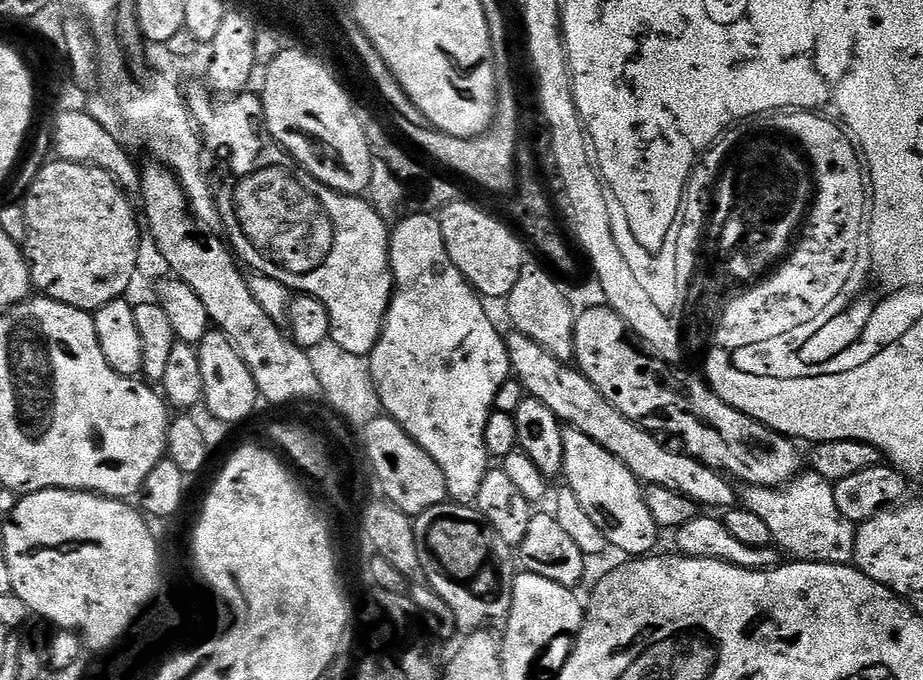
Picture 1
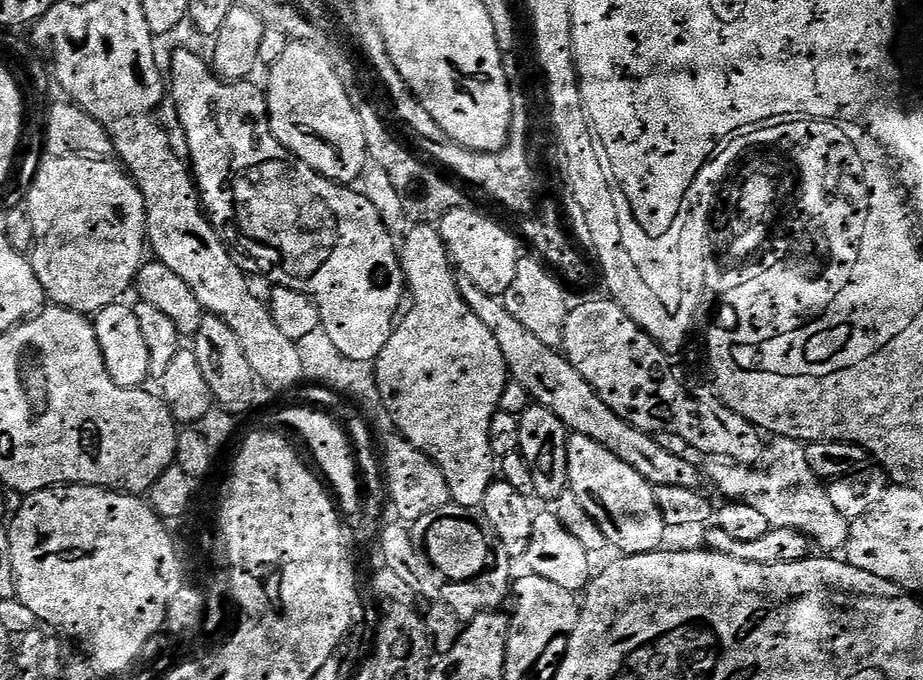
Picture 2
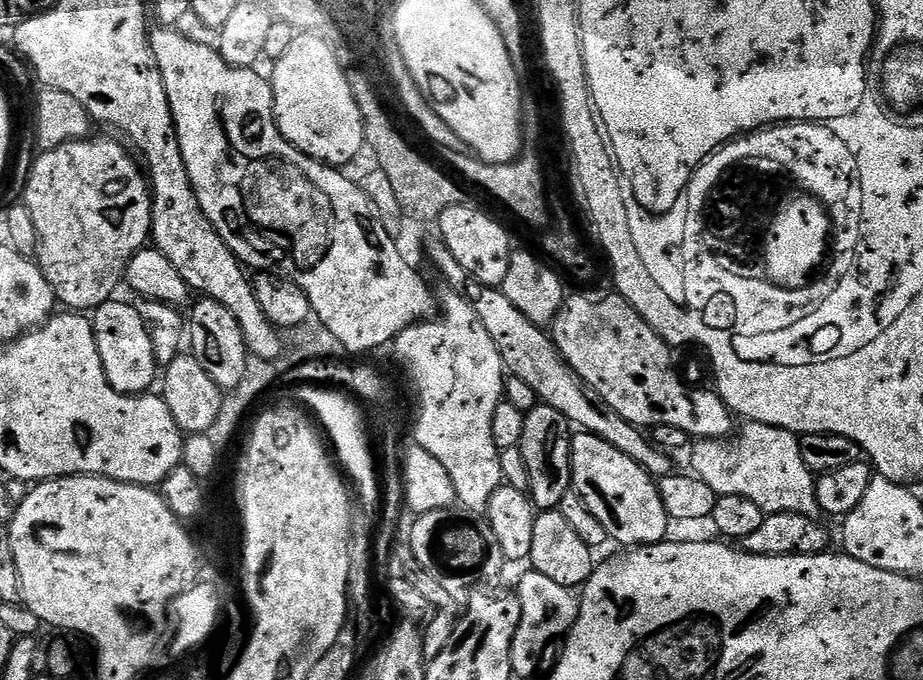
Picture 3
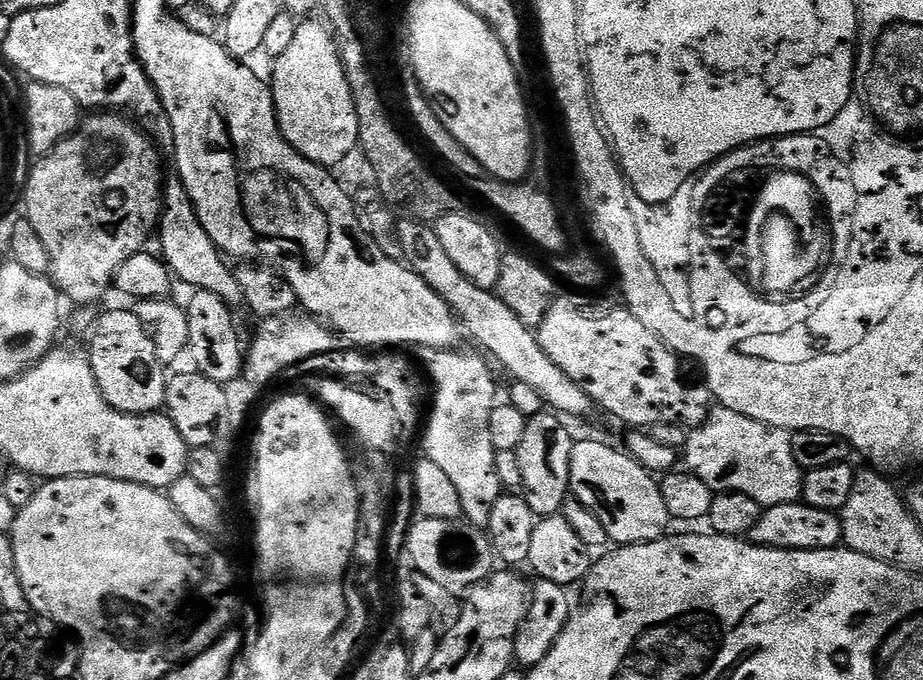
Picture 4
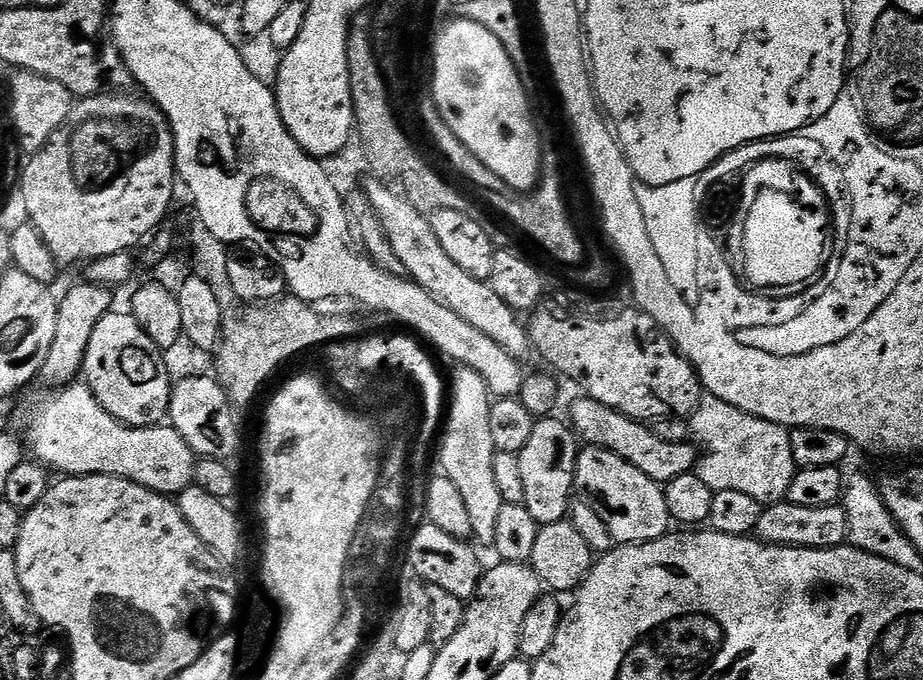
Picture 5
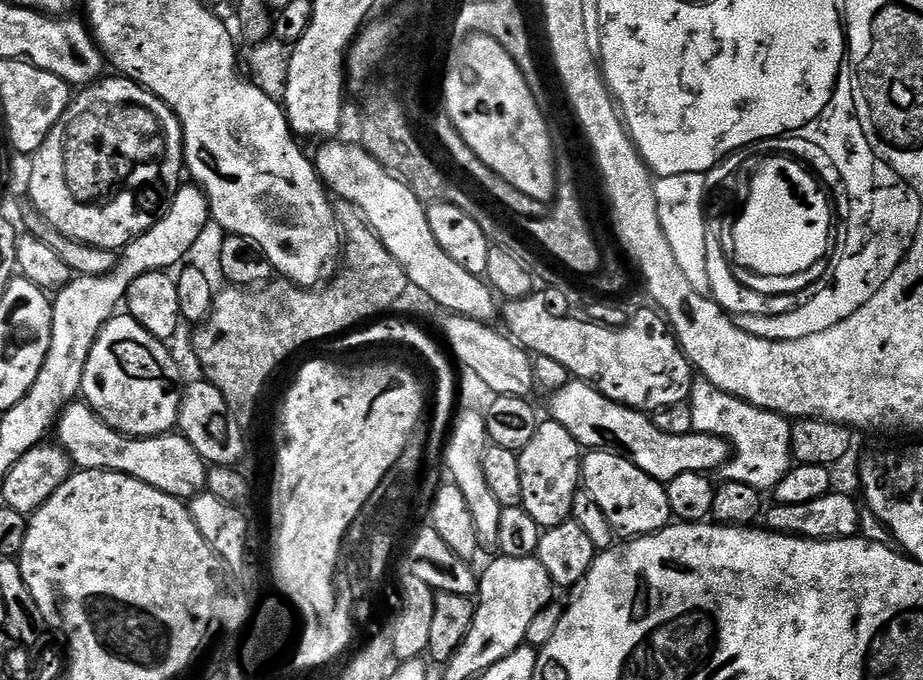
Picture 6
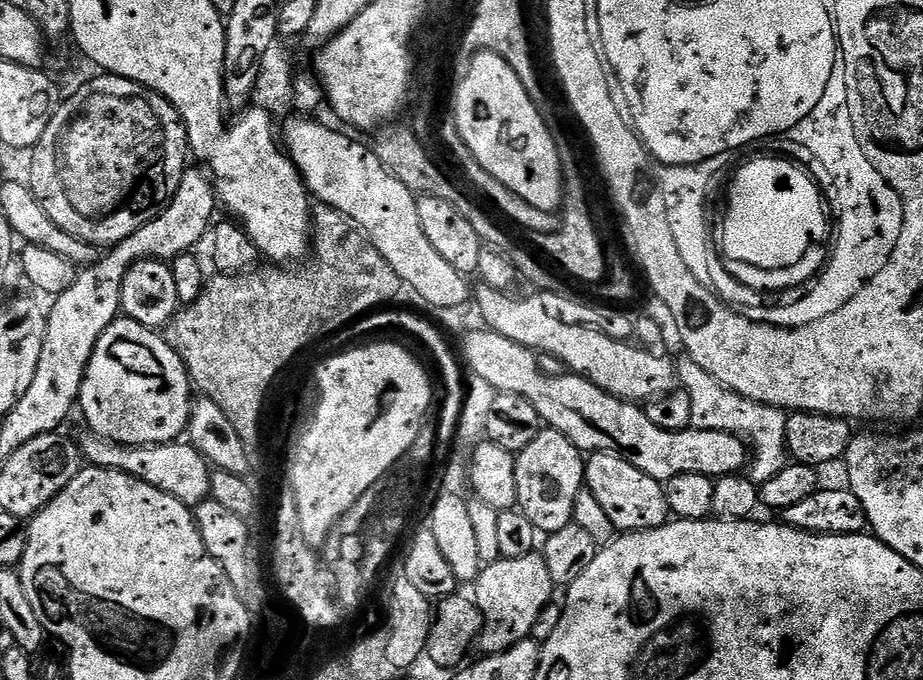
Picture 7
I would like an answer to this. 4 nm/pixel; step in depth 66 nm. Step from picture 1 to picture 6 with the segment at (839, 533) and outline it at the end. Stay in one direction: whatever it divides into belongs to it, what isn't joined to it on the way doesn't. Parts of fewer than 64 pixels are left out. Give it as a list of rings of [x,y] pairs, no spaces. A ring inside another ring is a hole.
[[[703,378],[693,379],[692,394],[686,404],[688,412],[692,415],[692,432],[717,436],[728,443],[731,455],[724,467],[719,469],[718,476],[721,476],[721,481],[742,482],[742,486],[754,486],[754,490],[768,494],[793,468],[790,442],[792,424],[789,417],[747,404],[745,400],[739,400],[737,396],[716,388]]]

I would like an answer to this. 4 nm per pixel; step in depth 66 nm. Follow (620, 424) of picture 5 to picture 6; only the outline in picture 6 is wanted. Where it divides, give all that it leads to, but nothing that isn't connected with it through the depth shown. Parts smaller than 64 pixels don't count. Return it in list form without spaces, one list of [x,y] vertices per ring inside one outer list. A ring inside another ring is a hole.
[[[573,379],[557,387],[551,393],[548,408],[551,419],[557,420],[584,450],[611,450],[625,456],[638,470],[650,478],[667,482],[678,478],[678,474],[715,473],[724,467],[730,455],[728,443],[717,436],[707,436],[701,432],[692,432],[686,436],[662,434],[654,426],[651,415],[628,408],[624,404],[615,404],[591,384]]]

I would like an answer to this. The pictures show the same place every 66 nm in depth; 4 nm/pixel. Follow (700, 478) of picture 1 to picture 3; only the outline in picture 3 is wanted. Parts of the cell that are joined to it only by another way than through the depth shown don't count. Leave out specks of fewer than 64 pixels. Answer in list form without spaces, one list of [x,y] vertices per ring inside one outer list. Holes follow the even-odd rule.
[[[488,290],[483,294],[485,296],[481,298],[480,306],[478,304],[480,321],[482,326],[486,326],[486,334],[494,338],[494,346],[498,346],[504,367],[513,377],[526,382],[526,386],[536,392],[543,403],[558,410],[569,425],[576,427],[577,424],[580,427],[577,429],[593,436],[601,436],[607,444],[614,446],[614,450],[626,454],[631,460],[642,465],[649,476],[659,478],[673,471],[672,464],[668,461],[671,460],[669,453],[657,448],[635,424],[626,422],[616,413],[605,410],[589,395],[580,377],[560,357],[556,345],[552,343],[551,335],[541,325],[531,324],[504,297],[503,291]]]

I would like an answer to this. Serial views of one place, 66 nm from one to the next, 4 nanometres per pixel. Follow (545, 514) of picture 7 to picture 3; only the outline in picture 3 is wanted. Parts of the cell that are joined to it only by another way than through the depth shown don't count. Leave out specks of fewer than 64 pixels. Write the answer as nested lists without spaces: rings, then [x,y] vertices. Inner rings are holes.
[[[537,403],[524,417],[519,450],[530,474],[527,493],[532,507],[540,512],[559,509],[562,498],[572,488],[572,436],[568,421],[549,404]]]

